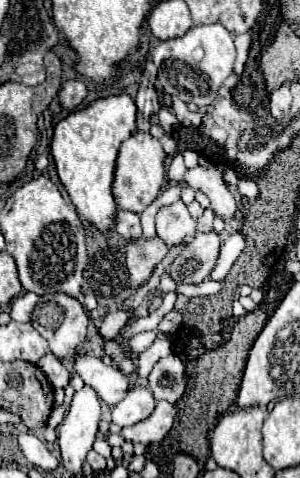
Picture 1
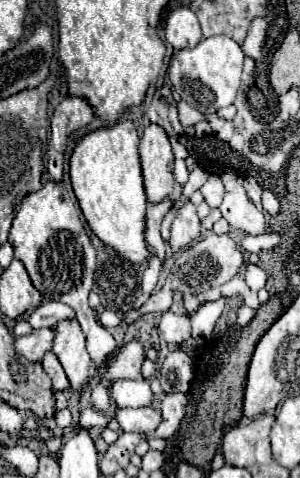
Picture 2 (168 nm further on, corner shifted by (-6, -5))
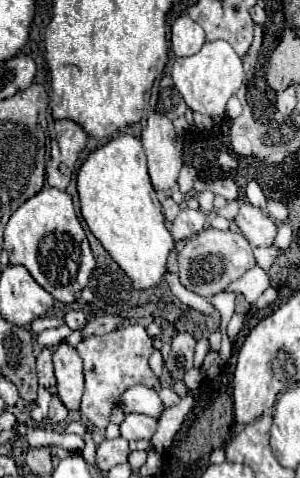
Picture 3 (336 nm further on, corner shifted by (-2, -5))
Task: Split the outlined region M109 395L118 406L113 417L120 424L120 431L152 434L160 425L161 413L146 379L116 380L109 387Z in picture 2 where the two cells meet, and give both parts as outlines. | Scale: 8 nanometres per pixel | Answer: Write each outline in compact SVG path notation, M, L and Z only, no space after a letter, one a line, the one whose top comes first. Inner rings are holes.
M120 379L116 380L109 387L109 395L111 401L114 401L117 408L141 408L156 404L155 395L151 391L149 381L146 379L132 380Z
M156 404L142 406L141 408L118 408L113 417L120 424L120 431L125 433L152 434L161 421L161 413Z

